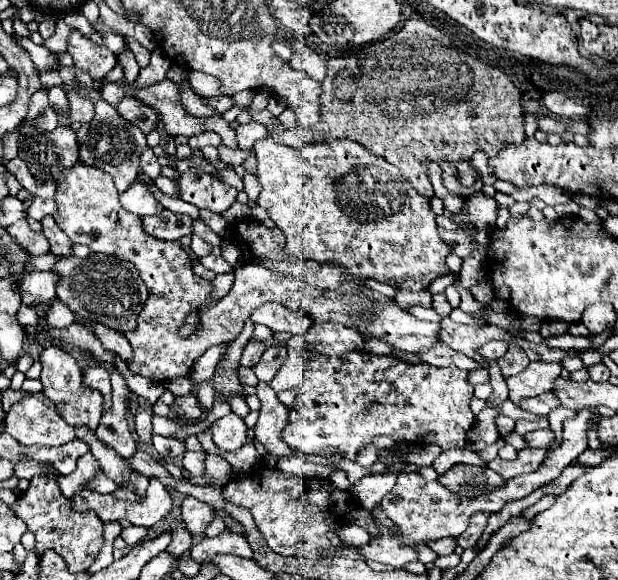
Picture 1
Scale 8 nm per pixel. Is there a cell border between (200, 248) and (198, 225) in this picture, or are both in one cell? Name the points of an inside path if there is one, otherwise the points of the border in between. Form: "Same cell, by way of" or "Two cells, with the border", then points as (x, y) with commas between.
Two cells, with the border (192, 235), (199, 236), (200, 238), (202, 238), (202, 240), (204, 240), (204, 242), (210, 244), (212, 248)

